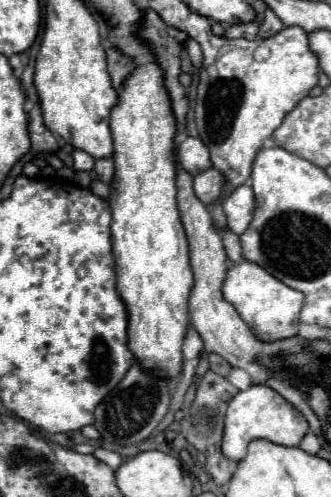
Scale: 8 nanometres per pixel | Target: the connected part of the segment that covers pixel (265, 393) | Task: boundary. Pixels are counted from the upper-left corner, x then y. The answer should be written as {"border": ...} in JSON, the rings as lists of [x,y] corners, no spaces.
{"border":[[[255,384],[245,392],[239,392],[227,408],[225,414],[225,432],[221,440],[221,452],[227,460],[239,462],[243,460],[247,452],[247,444],[257,438],[267,438],[269,442],[281,444],[281,446],[299,446],[301,438],[307,434],[307,420],[305,416],[291,406],[281,394],[271,390],[265,384]]]}

